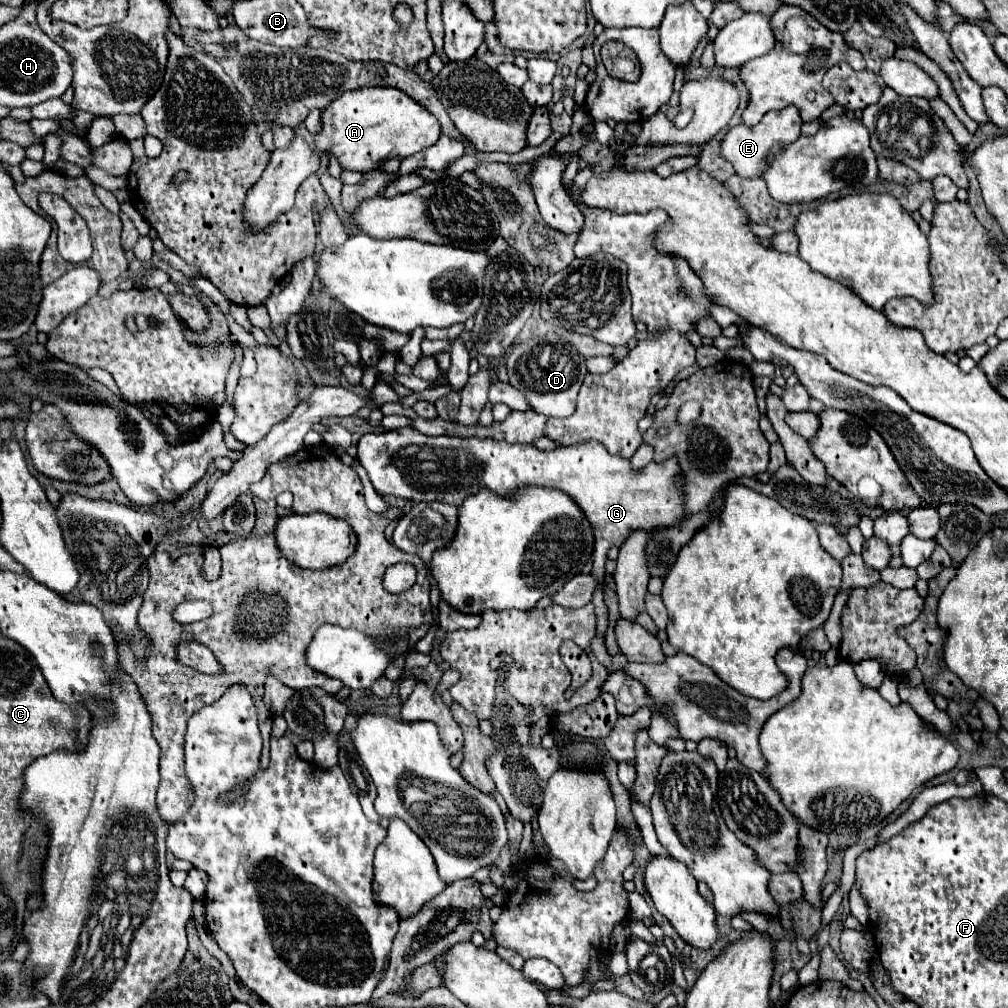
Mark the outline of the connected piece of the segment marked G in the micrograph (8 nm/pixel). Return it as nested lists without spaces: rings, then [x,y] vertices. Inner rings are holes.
[[[407,426],[391,432],[371,432],[361,436],[357,444],[357,458],[367,470],[373,488],[383,496],[399,496],[411,502],[445,502],[459,506],[465,496],[489,488],[495,494],[515,494],[527,486],[545,486],[565,492],[581,508],[591,522],[595,550],[593,550],[593,578],[599,586],[593,592],[593,606],[601,608],[603,578],[607,550],[621,546],[633,530],[655,530],[683,518],[683,496],[675,488],[673,478],[679,474],[679,464],[667,460],[663,464],[651,462],[643,472],[633,472],[629,460],[609,454],[599,442],[579,446],[561,446],[557,450],[539,450],[529,444],[509,444],[493,438],[459,438],[459,436],[425,436]]]

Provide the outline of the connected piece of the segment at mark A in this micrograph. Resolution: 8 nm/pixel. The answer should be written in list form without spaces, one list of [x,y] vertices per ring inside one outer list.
[[[363,88],[341,94],[321,112],[321,130],[313,134],[321,154],[333,154],[343,170],[379,170],[389,158],[405,158],[433,146],[441,134],[437,118],[395,88]]]

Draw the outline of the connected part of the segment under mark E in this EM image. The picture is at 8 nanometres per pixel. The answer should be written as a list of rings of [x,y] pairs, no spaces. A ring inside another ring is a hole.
[[[785,108],[785,110],[779,110],[779,112],[767,112],[763,116],[763,120],[753,126],[753,128],[747,128],[743,124],[731,128],[727,134],[725,134],[725,140],[721,144],[721,156],[733,166],[735,174],[741,176],[741,178],[761,178],[767,168],[771,166],[771,148],[773,144],[791,144],[795,142],[799,136],[801,136],[801,118],[799,118],[799,112],[795,108]]]

